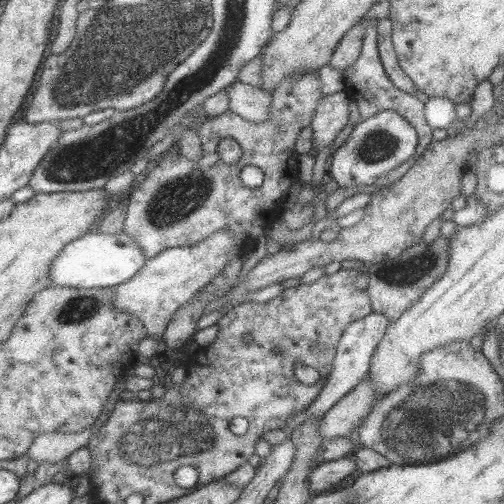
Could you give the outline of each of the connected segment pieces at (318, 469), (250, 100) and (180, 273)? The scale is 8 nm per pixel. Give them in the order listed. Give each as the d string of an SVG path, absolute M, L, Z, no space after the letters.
M352 456L340 458L326 463L318 463L309 471L309 490L313 495L331 493L336 484L350 478L357 465Z
M234 82L227 90L230 110L250 123L264 122L272 113L273 95L250 84Z
M230 231L214 232L206 240L192 246L164 249L154 258L148 259L134 277L114 287L112 306L138 318L146 326L147 336L154 336L162 344L164 330L177 309L220 275L226 263L240 250L240 242Z

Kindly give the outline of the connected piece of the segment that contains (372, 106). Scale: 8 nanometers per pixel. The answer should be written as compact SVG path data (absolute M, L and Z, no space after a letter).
M378 19L367 21L366 35L364 35L364 42L362 43L360 56L350 68L346 68L343 72L345 79L344 92L348 98L356 102L361 116L360 120L370 118L384 110L392 110L398 112L400 115L404 115L404 118L412 123L412 126L414 126L418 133L418 146L416 146L414 156L408 158L406 162L402 162L400 166L396 166L394 170L390 170L388 174L376 178L376 182L374 182L374 185L372 186L374 189L385 186L386 184L394 183L396 180L400 180L400 178L410 170L412 164L424 154L424 150L430 146L430 143L434 141L434 138L432 137L433 128L428 124L425 116L425 104L420 101L416 95L404 93L402 90L396 88L385 72L378 50L378 29L376 29L376 27L378 27L378 22Z

